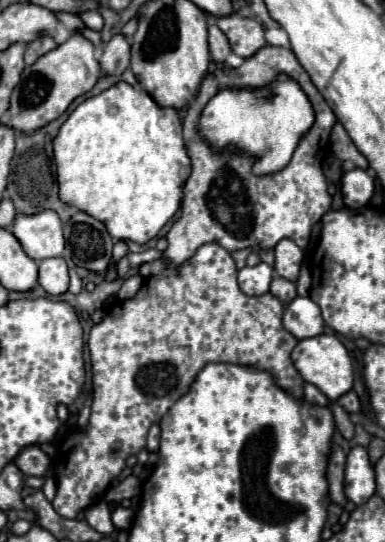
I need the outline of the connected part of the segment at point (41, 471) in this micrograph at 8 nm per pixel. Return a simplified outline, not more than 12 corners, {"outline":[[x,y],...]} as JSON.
{"outline":[[25,447],[17,459],[23,475],[47,477],[51,457]]}

